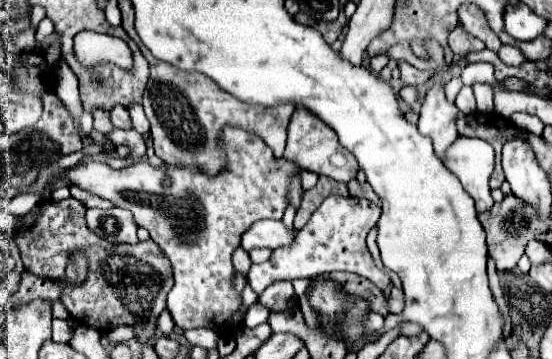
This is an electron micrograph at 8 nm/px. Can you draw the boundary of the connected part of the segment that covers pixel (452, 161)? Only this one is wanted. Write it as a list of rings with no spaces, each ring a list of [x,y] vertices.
[[[458,137],[446,153],[444,165],[460,179],[462,187],[476,201],[476,211],[490,211],[494,201],[490,195],[488,179],[494,169],[492,145],[482,139]]]

